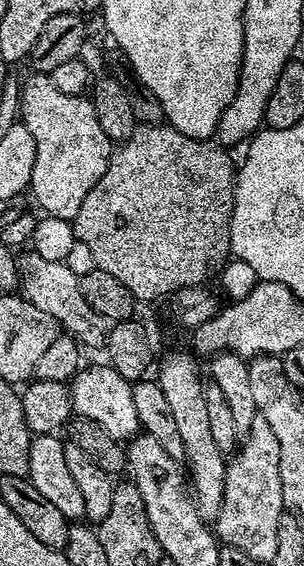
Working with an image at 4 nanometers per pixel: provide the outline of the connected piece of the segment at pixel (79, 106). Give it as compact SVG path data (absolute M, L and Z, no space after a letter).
M34 73L32 77L26 77L21 87L20 113L20 121L35 139L35 168L29 190L48 217L72 220L83 208L87 192L107 172L115 146L99 125L99 116L88 97L59 92L44 74Z

